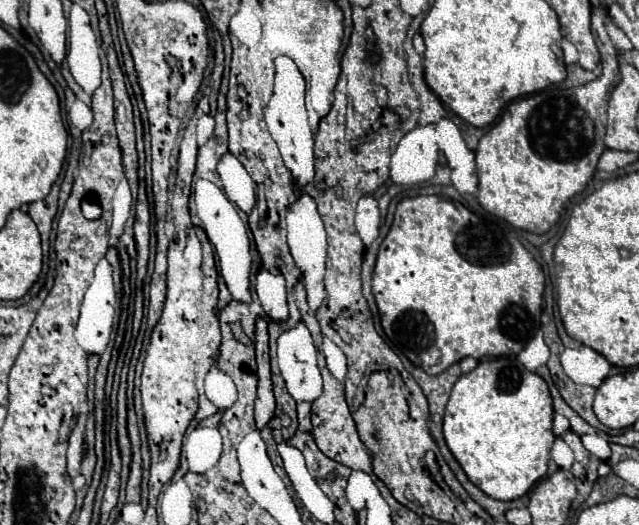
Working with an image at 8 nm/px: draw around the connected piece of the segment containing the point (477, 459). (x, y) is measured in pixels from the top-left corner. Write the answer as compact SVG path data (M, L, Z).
M511 357L481 361L471 373L465 373L453 385L445 419L443 435L453 457L465 469L467 477L489 497L499 501L513 501L523 497L548 472L549 451L553 447L553 401L547 383L527 371Z

